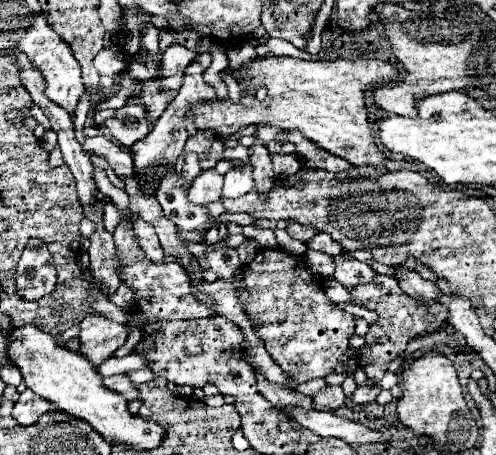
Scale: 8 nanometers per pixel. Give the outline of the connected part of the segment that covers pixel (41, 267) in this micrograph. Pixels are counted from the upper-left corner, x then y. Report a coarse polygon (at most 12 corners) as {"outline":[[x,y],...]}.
{"outline":[[29,240],[16,270],[18,294],[54,290],[56,268],[42,240]]}

